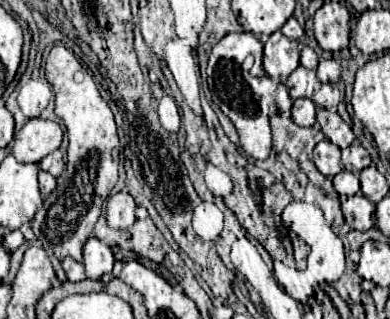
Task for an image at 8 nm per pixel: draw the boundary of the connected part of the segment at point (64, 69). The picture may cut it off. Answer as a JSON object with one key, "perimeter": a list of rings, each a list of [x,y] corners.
{"perimeter":[[[54,45],[46,57],[46,79],[54,87],[56,93],[56,115],[64,121],[66,131],[68,131],[68,165],[62,175],[60,187],[44,199],[42,207],[36,211],[32,219],[32,231],[36,239],[42,241],[52,253],[62,261],[64,257],[72,257],[76,261],[82,261],[82,247],[86,239],[90,237],[100,213],[102,213],[102,203],[108,199],[112,187],[118,183],[118,165],[120,165],[120,139],[114,123],[114,115],[106,101],[100,97],[100,91],[94,83],[94,79],[84,71],[84,67],[76,61],[76,57],[64,47],[64,45]]]}

